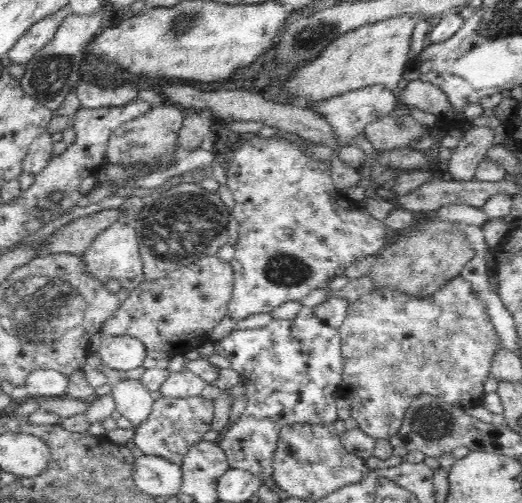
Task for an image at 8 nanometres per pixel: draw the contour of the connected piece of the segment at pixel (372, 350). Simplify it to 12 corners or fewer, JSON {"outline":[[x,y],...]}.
{"outline":[[458,275],[382,287],[340,326],[337,395],[368,436],[420,394],[480,404],[500,336]]}

